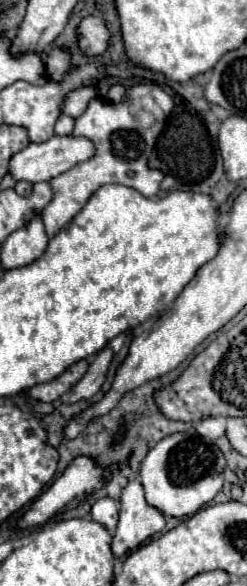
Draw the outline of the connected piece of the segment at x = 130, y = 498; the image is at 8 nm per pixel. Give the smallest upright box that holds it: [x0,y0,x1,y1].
[113,481,165,557]

